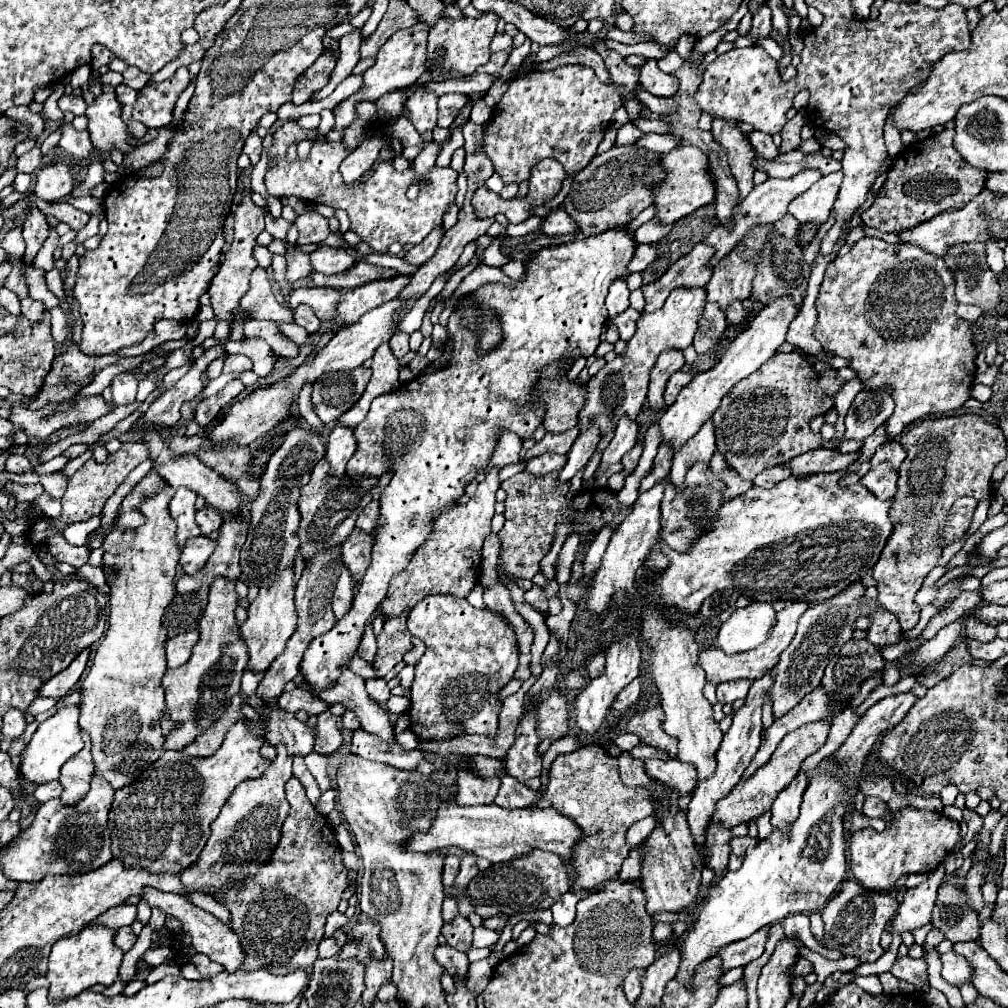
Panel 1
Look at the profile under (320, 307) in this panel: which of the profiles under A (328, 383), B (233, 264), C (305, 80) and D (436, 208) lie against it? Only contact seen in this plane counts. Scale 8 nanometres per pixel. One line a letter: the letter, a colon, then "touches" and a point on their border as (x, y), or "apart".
A: apart
B: apart
C: apart
D: apart

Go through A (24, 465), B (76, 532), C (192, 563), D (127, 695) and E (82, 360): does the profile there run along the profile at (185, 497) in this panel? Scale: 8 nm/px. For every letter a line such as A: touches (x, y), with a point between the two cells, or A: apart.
A: apart
B: apart
C: touches (191, 537)
D: touches (173, 519)
E: apart

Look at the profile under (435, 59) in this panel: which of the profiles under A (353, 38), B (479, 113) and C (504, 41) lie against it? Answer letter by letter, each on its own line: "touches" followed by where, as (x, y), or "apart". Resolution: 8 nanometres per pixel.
A: apart
B: apart
C: touches (490, 43)

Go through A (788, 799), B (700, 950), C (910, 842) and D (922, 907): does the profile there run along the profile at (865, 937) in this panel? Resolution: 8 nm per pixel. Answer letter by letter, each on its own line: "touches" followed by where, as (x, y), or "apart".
A: apart
B: touches (833, 894)
C: touches (867, 886)
D: touches (896, 911)

